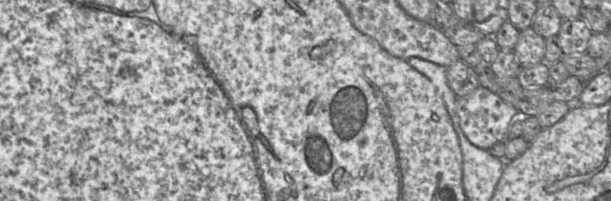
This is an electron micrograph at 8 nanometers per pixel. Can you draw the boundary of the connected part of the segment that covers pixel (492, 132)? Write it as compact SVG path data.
M479 86L466 96L457 97L456 111L459 117L460 128L467 139L482 150L488 150L498 142L505 142L510 124L519 116L518 109L483 86Z

